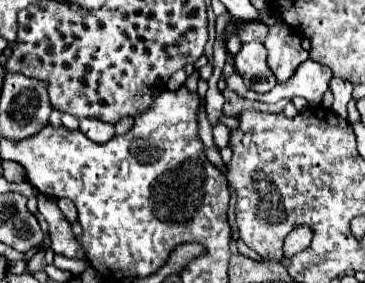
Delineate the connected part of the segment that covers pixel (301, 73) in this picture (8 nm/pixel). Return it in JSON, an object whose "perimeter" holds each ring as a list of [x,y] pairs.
{"perimeter":[[[309,58],[295,70],[295,76],[291,76],[287,84],[277,84],[267,94],[258,94],[250,89],[243,97],[262,102],[279,102],[283,98],[291,100],[295,96],[301,96],[309,102],[311,108],[319,108],[321,98],[329,88],[329,80],[331,80],[331,70]]]}

